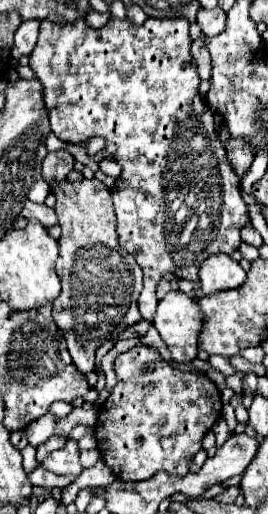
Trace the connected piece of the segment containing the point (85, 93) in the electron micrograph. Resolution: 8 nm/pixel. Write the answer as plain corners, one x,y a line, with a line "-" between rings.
112,17
102,29
94,31
86,25
84,19
78,19
74,23
52,23
52,21
42,21
40,25
40,37
38,43
34,47
34,51
30,53
30,67
36,73
38,81
44,87
44,103
50,111
50,127
54,131
54,135
66,143
78,143
88,139
88,137
102,137
106,141
104,153
108,153
120,167
122,173
114,179
114,185
110,189
110,199
114,203
116,209
116,219
118,219
118,235
120,235
120,245
126,247
138,261
138,265
144,271
144,289
140,293
138,299
138,307
142,311
142,317
146,321
152,321
154,311
156,311
156,285
158,281
166,275
166,273
174,273
180,279
190,279
196,281
198,279
198,267
200,263
214,255
214,253
234,253
242,239
240,239
240,229
250,223
250,211
248,205
244,203
242,195
240,195
240,179
238,175
234,175
234,171
230,171
230,163
226,163
226,149
222,147
222,141
218,139
218,127
214,123
214,111
210,109
208,101
198,93
200,87
200,77
196,71
196,61
190,55
190,47
192,47
192,39
188,33
190,21
176,17
176,19
154,19
148,17
144,21
144,25
136,27
132,21
128,19
116,19

